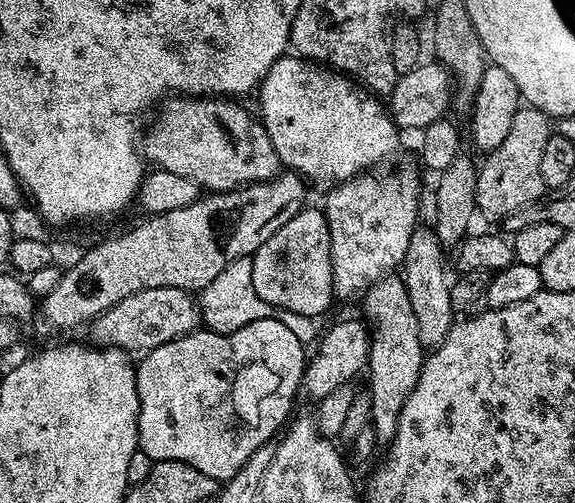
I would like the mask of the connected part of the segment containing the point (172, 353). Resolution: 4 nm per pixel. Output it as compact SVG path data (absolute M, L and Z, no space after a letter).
M275 315L266 317L257 322L258 327L246 325L244 329L238 329L236 333L226 335L210 331L196 331L185 337L173 339L156 349L146 350L142 354L136 383L139 400L138 448L143 449L145 455L151 457L152 462L184 461L189 467L212 477L216 483L226 483L245 467L246 461L250 459L254 452L271 441L269 439L275 432L278 434L288 424L289 418L292 416L291 404L294 403L295 396L299 393L299 384L302 386L305 381L305 361L303 363L303 345L299 342L298 335L290 333L285 326L279 323L277 317Z

